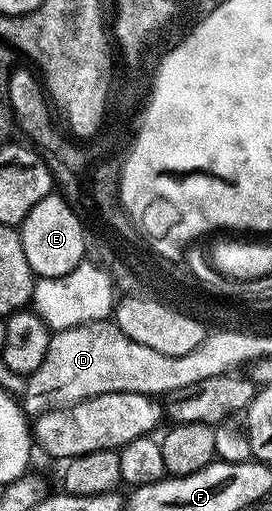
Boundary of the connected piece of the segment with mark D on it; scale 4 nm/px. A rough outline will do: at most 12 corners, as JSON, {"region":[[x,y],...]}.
{"region":[[110,319],[60,329],[25,378],[31,414],[105,393],[169,395],[249,366],[242,336],[188,355]]}

